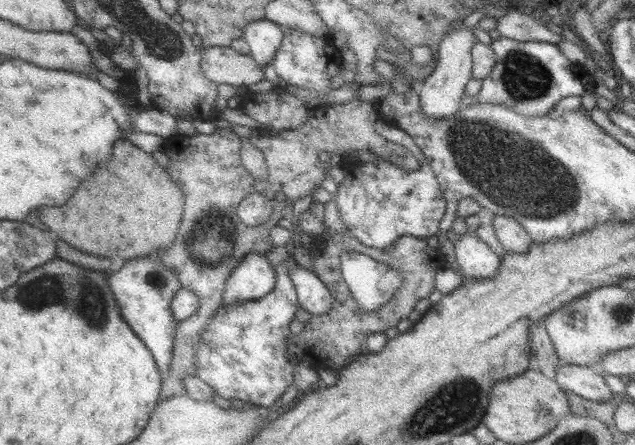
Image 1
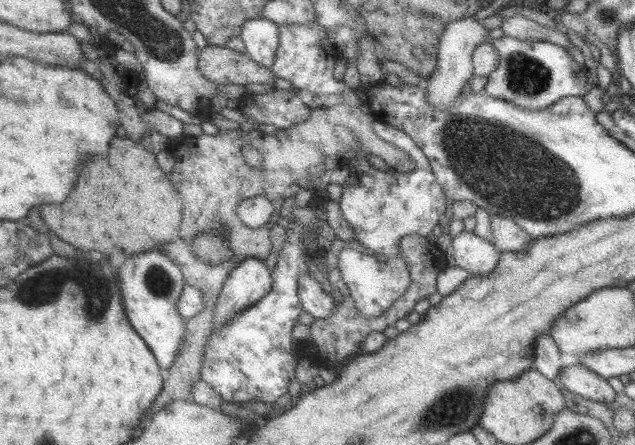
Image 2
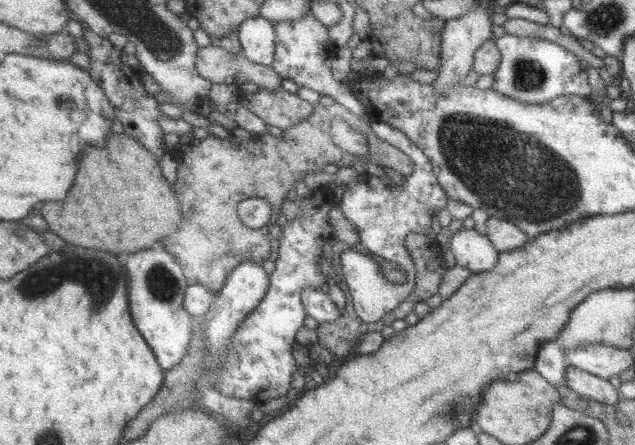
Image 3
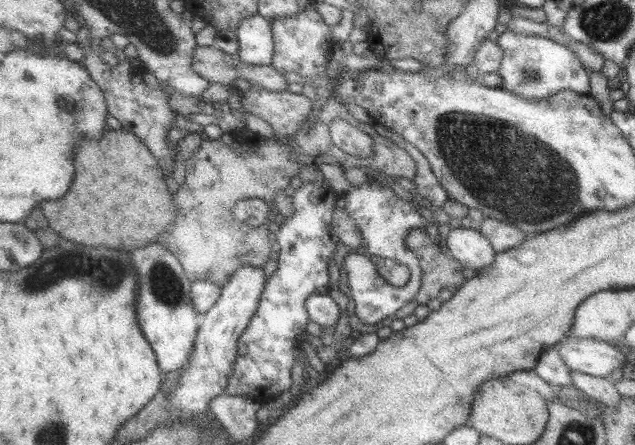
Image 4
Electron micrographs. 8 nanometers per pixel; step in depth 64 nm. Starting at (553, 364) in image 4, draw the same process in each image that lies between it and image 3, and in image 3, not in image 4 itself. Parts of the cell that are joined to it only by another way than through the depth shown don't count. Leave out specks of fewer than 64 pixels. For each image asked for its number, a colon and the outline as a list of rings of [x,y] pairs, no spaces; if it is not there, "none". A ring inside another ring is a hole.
3: [[[545,340],[539,350],[537,350],[537,358],[535,358],[535,366],[533,370],[551,386],[559,388],[565,386],[565,372],[567,372],[567,364],[563,362],[563,346],[559,342],[553,340]]]

